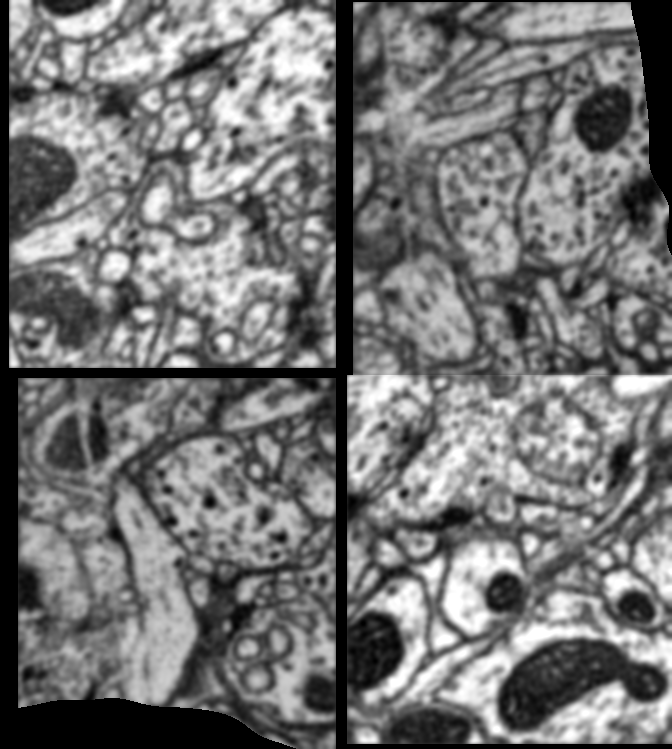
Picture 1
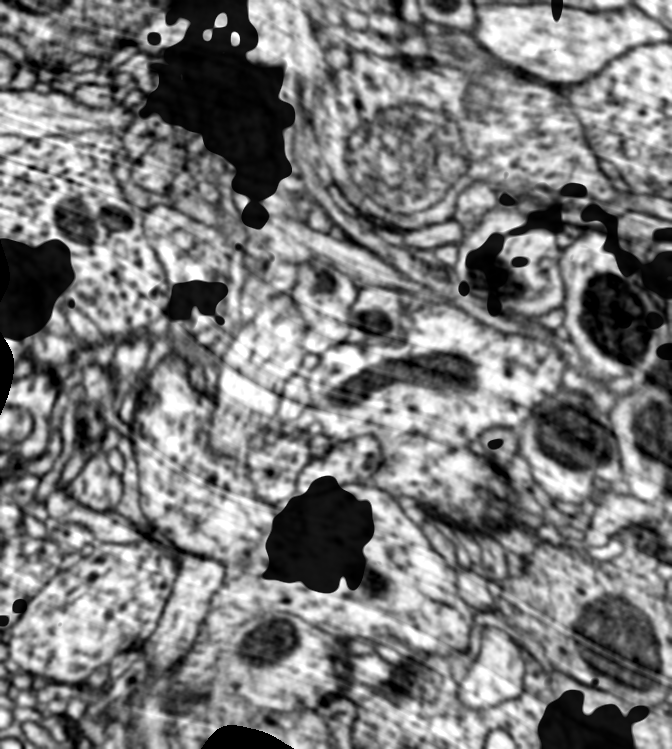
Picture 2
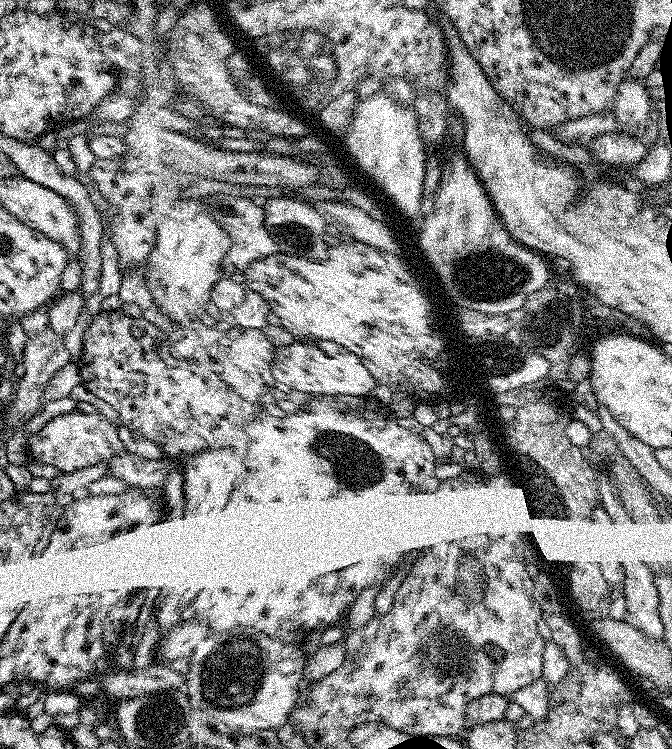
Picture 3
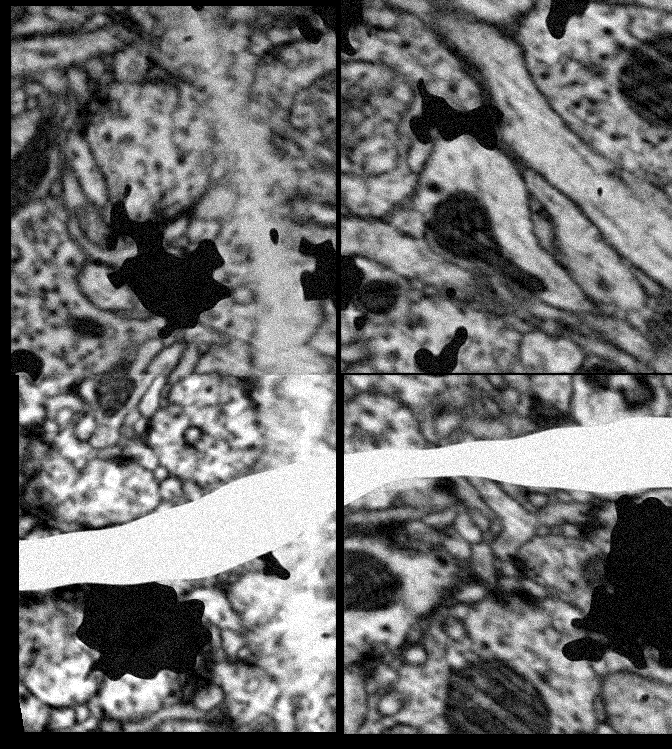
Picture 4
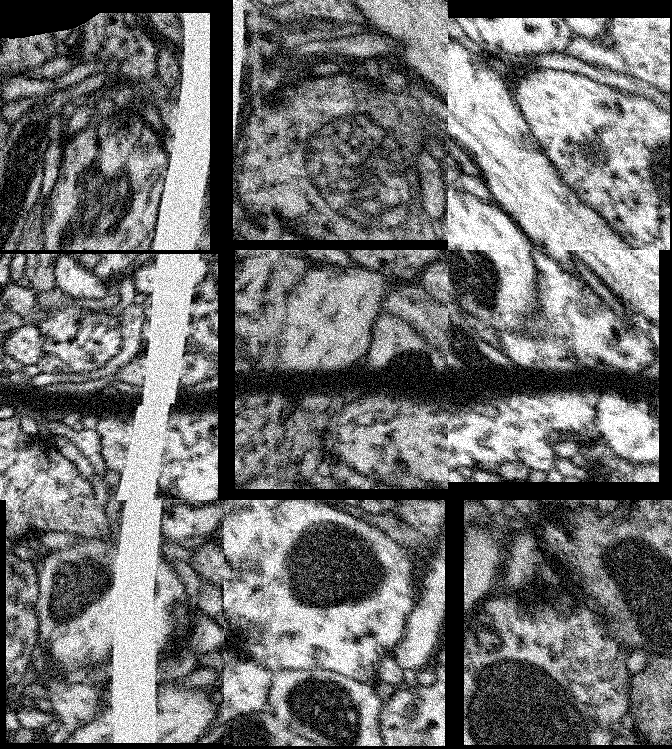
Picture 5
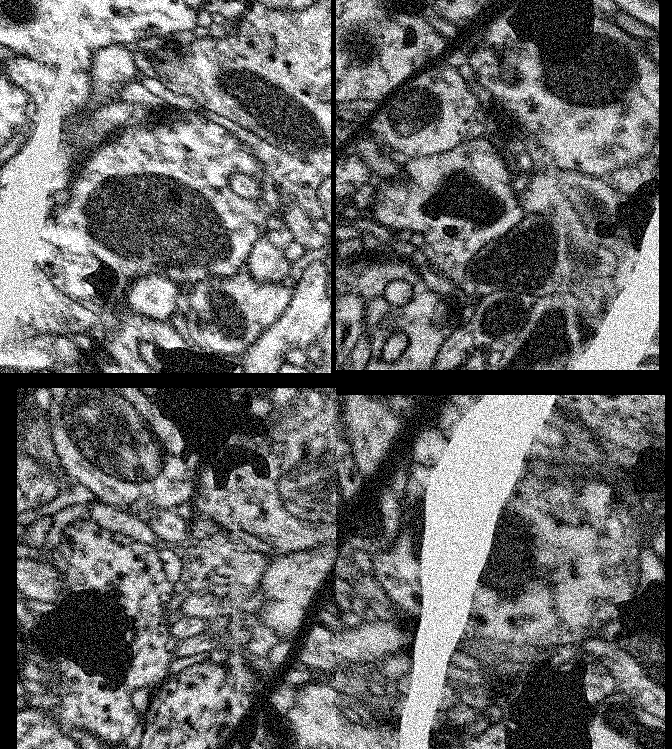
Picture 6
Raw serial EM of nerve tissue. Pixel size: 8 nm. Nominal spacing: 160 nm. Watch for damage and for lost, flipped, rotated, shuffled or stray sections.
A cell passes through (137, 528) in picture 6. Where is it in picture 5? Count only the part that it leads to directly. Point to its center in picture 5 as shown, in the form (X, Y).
(70, 278)

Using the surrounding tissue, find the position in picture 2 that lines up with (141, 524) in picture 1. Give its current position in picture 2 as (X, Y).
(182, 620)

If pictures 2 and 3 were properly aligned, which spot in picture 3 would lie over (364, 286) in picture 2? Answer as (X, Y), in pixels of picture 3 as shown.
(272, 202)

